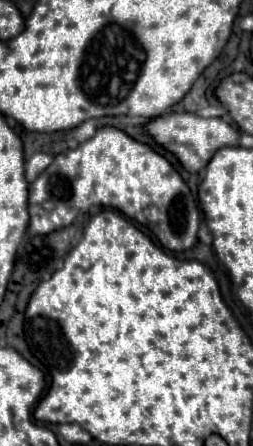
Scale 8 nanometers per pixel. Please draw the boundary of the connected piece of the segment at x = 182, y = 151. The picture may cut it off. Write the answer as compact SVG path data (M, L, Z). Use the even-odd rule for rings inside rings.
M167 111L167 113L147 121L143 131L147 135L151 135L163 149L173 153L179 159L181 167L191 173L201 171L217 149L221 149L225 145L237 145L237 129L233 129L229 123L225 123L221 119L203 119L195 113Z

